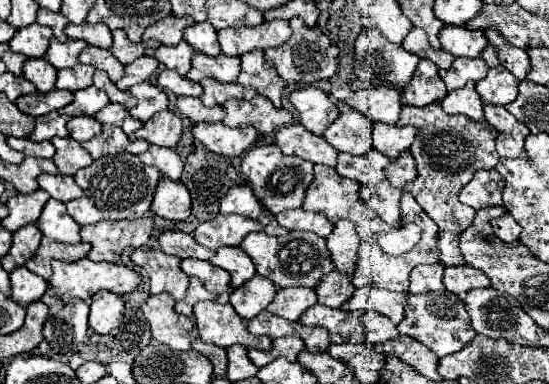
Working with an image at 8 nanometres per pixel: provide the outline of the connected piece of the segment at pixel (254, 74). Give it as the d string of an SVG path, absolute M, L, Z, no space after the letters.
M252 50L248 54L242 54L240 60L242 60L242 70L236 84L256 88L258 94L266 96L276 108L280 108L280 96L286 84L272 68L264 64L264 52Z

